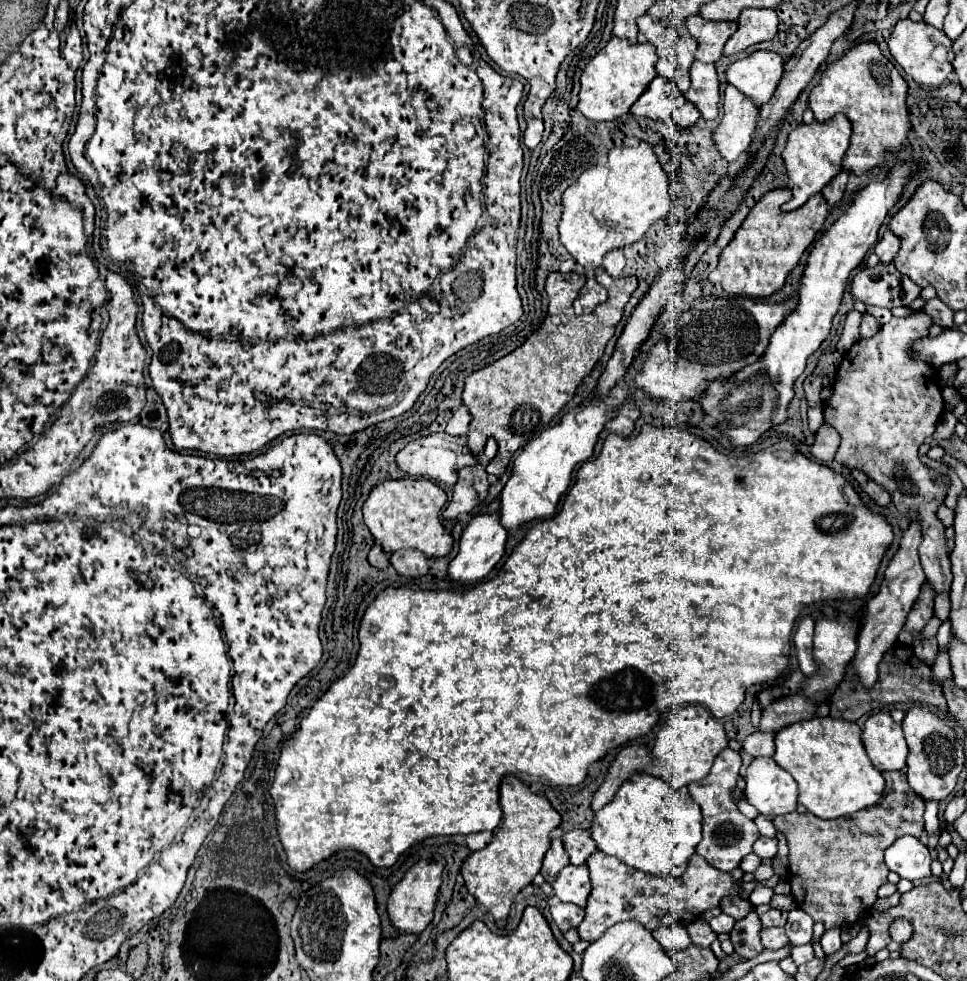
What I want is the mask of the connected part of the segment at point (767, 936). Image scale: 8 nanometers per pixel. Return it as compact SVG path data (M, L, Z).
M763 928L761 930L761 942L765 948L769 950L779 950L783 948L785 944L789 944L787 940L787 934L783 928Z

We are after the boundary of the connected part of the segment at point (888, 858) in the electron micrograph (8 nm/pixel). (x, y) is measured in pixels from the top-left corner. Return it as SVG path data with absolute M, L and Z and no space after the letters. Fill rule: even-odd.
M901 836L885 850L885 864L905 880L921 880L931 876L931 856L925 844L913 836Z

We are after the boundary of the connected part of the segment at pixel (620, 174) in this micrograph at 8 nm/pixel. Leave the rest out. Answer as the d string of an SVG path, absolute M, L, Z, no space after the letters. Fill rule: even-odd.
M639 142L639 146L633 146L633 148L611 148L607 164L589 168L577 178L575 184L571 184L563 192L563 212L559 222L561 244L575 258L575 262L581 264L585 270L597 268L601 266L603 256L609 250L623 248L627 244L637 242L649 230L651 224L667 216L669 208L671 208L671 194L669 194L667 174L663 172L651 144Z

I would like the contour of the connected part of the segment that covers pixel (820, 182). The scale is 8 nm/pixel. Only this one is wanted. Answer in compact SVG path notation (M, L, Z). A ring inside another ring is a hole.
M837 114L837 116L829 118L827 122L813 120L811 124L799 124L789 134L787 146L781 152L781 156L783 156L785 168L787 168L789 188L793 192L793 198L781 206L783 212L797 210L801 204L805 204L809 200L809 196L813 196L817 192L821 192L829 204L837 204L841 200L847 178L849 178L849 172L843 170L843 166L841 166L841 158L843 158L845 150L849 148L849 138L851 138L851 124L843 114ZM839 172L841 172L841 176L837 176ZM833 176L837 176L837 180L831 180Z

